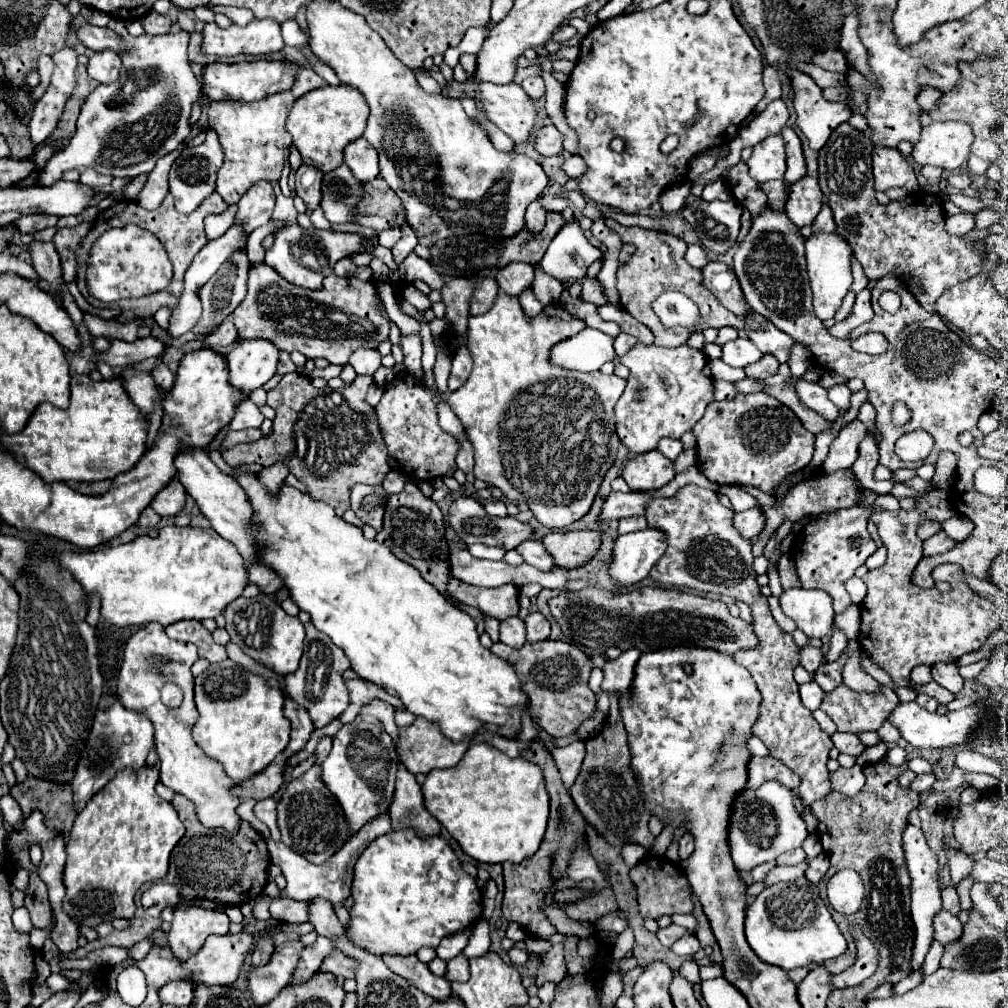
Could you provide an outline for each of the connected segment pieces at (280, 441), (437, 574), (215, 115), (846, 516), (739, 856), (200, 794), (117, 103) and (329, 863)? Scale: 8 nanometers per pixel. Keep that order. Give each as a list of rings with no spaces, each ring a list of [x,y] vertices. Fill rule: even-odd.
[[[286,374],[278,382],[276,388],[268,392],[268,406],[276,410],[274,418],[274,430],[270,436],[264,436],[256,442],[244,442],[236,444],[234,448],[224,450],[224,460],[228,464],[260,464],[260,466],[272,466],[274,462],[284,462],[290,472],[308,488],[310,496],[324,500],[330,504],[338,516],[342,516],[350,508],[350,488],[358,482],[364,484],[382,484],[386,474],[390,472],[388,466],[388,450],[380,434],[376,410],[366,402],[368,388],[374,384],[372,376],[358,376],[352,386],[346,388],[330,388],[326,386],[324,390],[314,388],[310,378],[304,374]]]
[[[412,480],[406,482],[406,486],[400,494],[390,496],[390,500],[386,504],[384,528],[382,528],[382,532],[378,532],[376,540],[386,544],[394,552],[394,556],[398,556],[406,564],[414,566],[422,574],[422,578],[426,582],[430,582],[432,586],[436,586],[442,594],[446,594],[454,606],[458,606],[460,610],[464,610],[466,614],[472,616],[476,622],[478,634],[484,632],[482,612],[478,612],[472,606],[458,604],[446,590],[446,584],[452,576],[450,576],[450,548],[448,548],[448,540],[444,536],[444,516],[442,516],[442,510],[430,498],[426,498]]]
[[[278,92],[258,102],[220,100],[210,104],[208,122],[224,148],[224,164],[218,170],[216,192],[226,204],[238,204],[242,194],[258,180],[280,180],[292,146],[292,138],[286,132],[284,122],[294,100],[292,92]]]
[[[852,506],[848,510],[834,510],[824,512],[806,524],[794,542],[792,558],[800,576],[800,584],[804,588],[820,588],[826,590],[834,600],[834,612],[842,614],[850,604],[850,594],[846,592],[844,584],[848,578],[854,576],[856,568],[866,562],[866,558],[876,550],[874,540],[866,530],[870,510]]]
[[[768,780],[756,790],[744,788],[734,798],[732,814],[730,814],[728,848],[732,862],[738,870],[750,872],[758,864],[776,860],[780,854],[802,846],[806,836],[808,830],[800,812],[794,806],[794,794],[784,784],[778,784],[778,780]]]
[[[162,624],[142,626],[126,642],[124,662],[118,676],[118,700],[126,708],[142,712],[148,720],[152,720],[156,728],[156,752],[160,756],[162,784],[190,798],[196,804],[198,818],[206,828],[222,826],[228,832],[238,832],[238,798],[230,794],[230,786],[234,786],[234,782],[226,776],[222,766],[216,760],[208,758],[190,736],[190,730],[198,720],[198,710],[194,706],[194,674],[190,670],[196,660],[198,648],[194,648],[194,644],[170,640]],[[166,682],[178,684],[184,692],[184,700],[178,708],[168,708],[166,704],[162,704],[160,690]]]
[[[118,20],[108,24],[124,38],[126,52],[122,54],[124,68],[118,82],[98,86],[84,102],[76,122],[76,134],[70,144],[56,152],[42,170],[36,172],[38,186],[56,184],[66,170],[94,168],[100,174],[120,178],[134,178],[148,174],[158,158],[176,150],[190,138],[190,112],[194,102],[200,100],[200,82],[194,76],[186,48],[188,32],[164,36],[130,36],[126,26]]]
[[[388,810],[382,812],[382,816],[378,816],[378,820],[374,820],[374,824],[368,824],[366,828],[362,828],[362,832],[356,832],[330,860],[326,860],[326,862],[320,864],[320,866],[306,862],[300,854],[296,854],[294,850],[286,848],[286,844],[274,842],[272,838],[268,838],[266,844],[268,844],[270,860],[282,868],[282,874],[286,876],[288,886],[281,892],[275,882],[269,881],[265,886],[264,893],[270,900],[281,897],[294,898],[294,900],[308,900],[308,898],[322,896],[322,898],[326,898],[326,900],[330,900],[330,902],[334,904],[334,910],[336,910],[340,922],[346,924],[346,922],[348,922],[348,910],[344,910],[342,902],[350,896],[350,884],[352,884],[354,864],[356,864],[358,856],[362,854],[362,850],[364,850],[376,836],[382,836],[382,834],[386,834],[386,832],[390,832],[390,812],[388,812]]]

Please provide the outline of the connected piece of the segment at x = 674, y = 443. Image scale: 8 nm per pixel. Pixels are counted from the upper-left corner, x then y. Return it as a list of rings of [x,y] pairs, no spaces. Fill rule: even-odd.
[[[662,438],[660,444],[658,444],[658,450],[670,458],[670,460],[676,460],[676,456],[682,452],[682,442],[680,440],[674,440],[674,438]]]

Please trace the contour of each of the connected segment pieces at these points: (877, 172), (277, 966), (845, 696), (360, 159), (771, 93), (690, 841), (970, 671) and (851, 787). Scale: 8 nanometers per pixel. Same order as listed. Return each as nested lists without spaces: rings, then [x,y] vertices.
[[[878,146],[872,154],[872,172],[874,172],[874,190],[886,192],[888,188],[908,188],[914,192],[918,180],[914,168],[898,152],[898,148]]]
[[[284,940],[274,948],[270,964],[250,970],[248,990],[258,1006],[270,1002],[274,996],[278,996],[282,986],[288,984],[294,968],[298,966],[302,950],[304,944],[300,940]]]
[[[882,686],[878,694],[858,694],[850,688],[836,688],[824,694],[820,710],[830,716],[838,732],[860,734],[878,730],[898,702],[898,696],[888,686]]]
[[[358,138],[350,146],[346,146],[346,150],[344,150],[344,164],[362,182],[374,180],[378,176],[378,152],[364,138]]]
[[[772,66],[764,68],[764,88],[766,88],[766,96],[760,100],[760,104],[756,106],[758,112],[762,112],[772,100],[782,96],[782,82],[780,82],[780,72]]]
[[[686,832],[686,834],[680,838],[680,852],[678,852],[678,854],[680,854],[680,858],[684,860],[684,858],[688,858],[692,852],[694,852],[694,836],[690,836],[690,834]]]
[[[980,660],[980,662],[976,662],[976,664],[960,666],[958,670],[960,670],[960,676],[962,676],[964,680],[972,680],[972,678],[976,678],[976,676],[980,674],[980,670],[982,670],[986,664],[988,664],[988,660]]]
[[[854,764],[852,768],[838,768],[836,772],[830,774],[830,780],[832,780],[834,790],[838,790],[846,796],[854,796],[864,786],[862,766]]]

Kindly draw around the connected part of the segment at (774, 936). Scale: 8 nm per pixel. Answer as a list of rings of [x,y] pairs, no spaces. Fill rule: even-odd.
[[[806,878],[774,884],[756,896],[754,904],[746,908],[746,940],[762,962],[784,970],[808,966],[812,962],[822,964],[828,958],[844,954],[848,948],[848,942],[832,920],[818,888]]]

